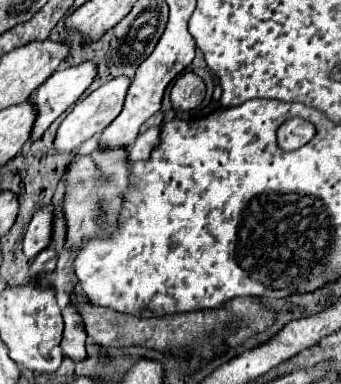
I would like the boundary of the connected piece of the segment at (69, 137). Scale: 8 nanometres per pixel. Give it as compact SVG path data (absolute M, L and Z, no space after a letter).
M118 76L106 84L102 84L98 90L94 90L90 96L86 96L84 100L78 100L74 110L64 118L62 126L58 128L58 134L56 134L56 140L54 140L54 146L62 152L72 152L76 150L82 142L90 140L94 134L102 132L122 110L122 104L124 104L124 96L126 96L126 90L130 86L132 78L128 76Z

